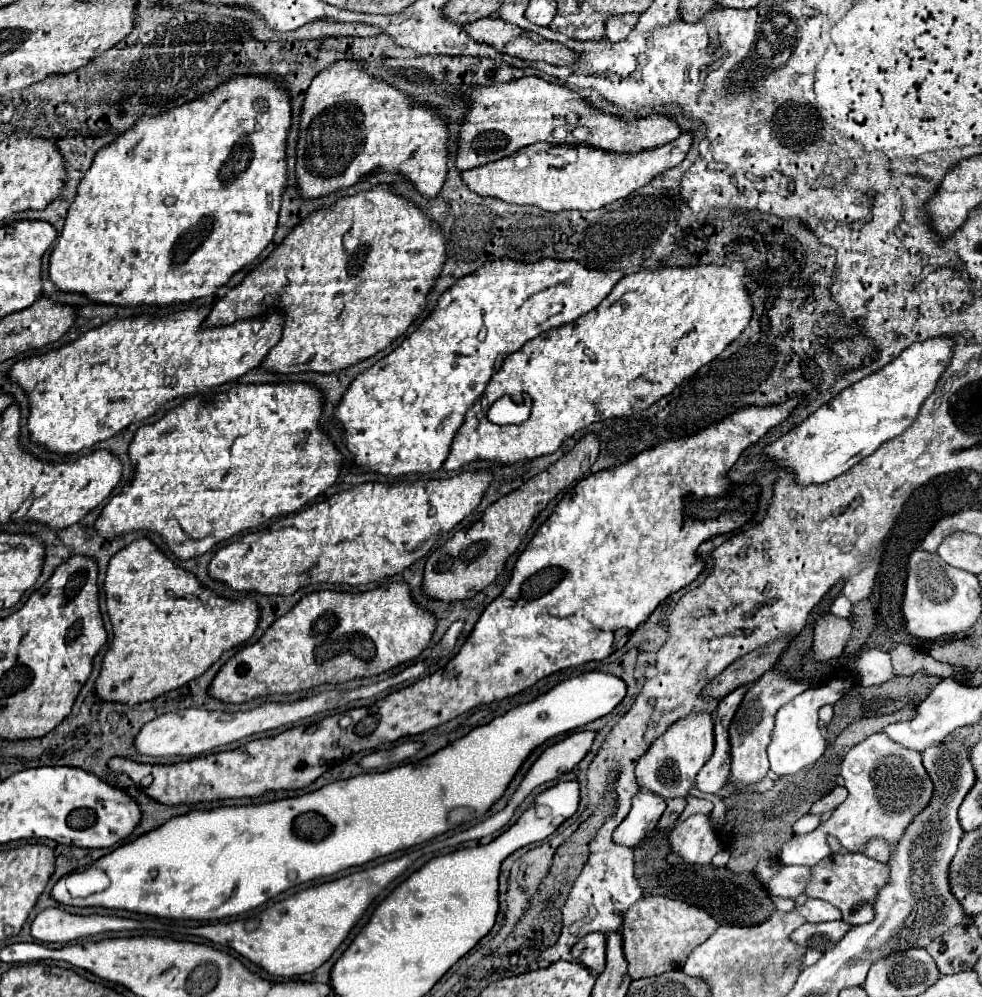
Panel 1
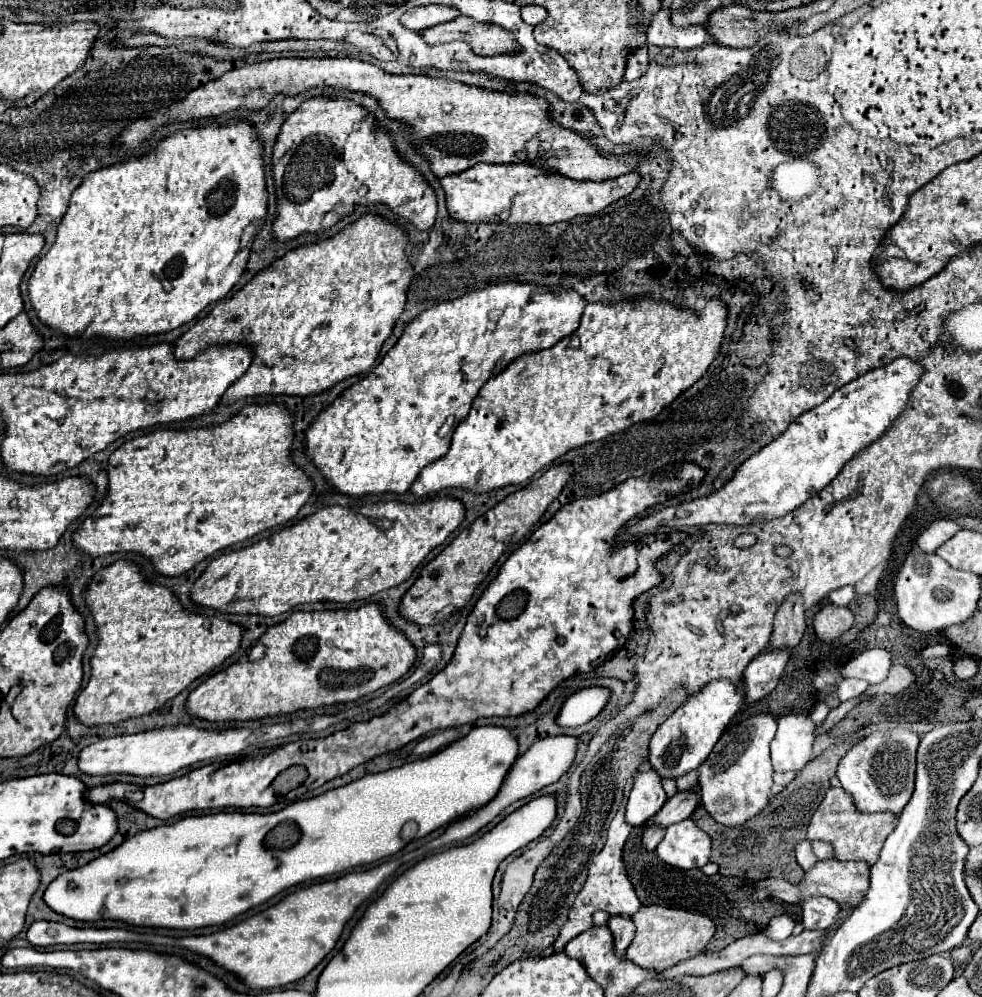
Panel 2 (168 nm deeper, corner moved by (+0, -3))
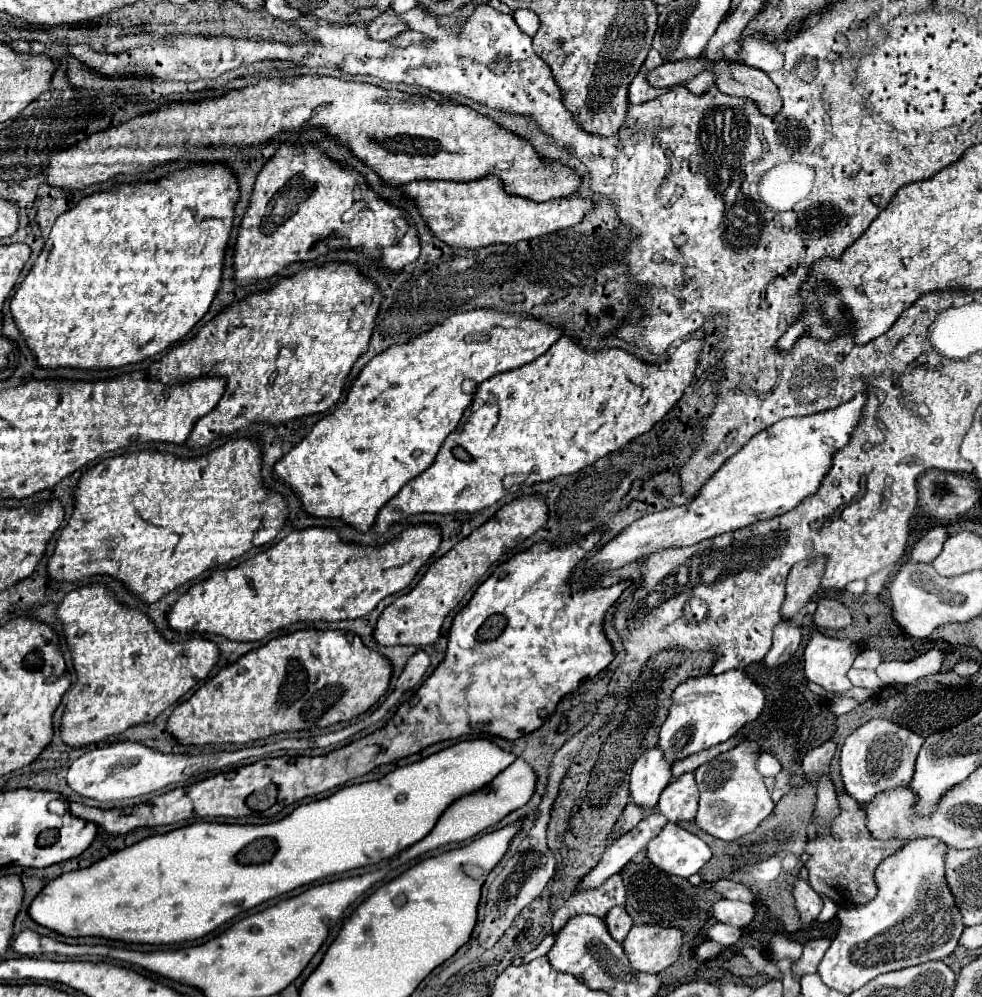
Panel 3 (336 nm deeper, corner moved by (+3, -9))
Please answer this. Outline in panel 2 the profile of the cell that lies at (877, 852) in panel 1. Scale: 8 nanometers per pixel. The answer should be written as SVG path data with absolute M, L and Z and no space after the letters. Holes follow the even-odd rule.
M831 787L825 799L819 803L819 809L813 813L807 839L809 841L827 841L833 845L833 859L839 861L865 861L867 865L875 863L875 857L881 853L881 847L887 835L895 829L897 815L891 813L861 813L855 809L851 793L841 787Z

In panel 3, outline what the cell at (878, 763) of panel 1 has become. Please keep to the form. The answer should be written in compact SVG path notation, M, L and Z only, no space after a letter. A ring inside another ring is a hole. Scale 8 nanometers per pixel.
M872 719L858 727L842 745L840 751L840 775L844 789L858 805L868 805L874 797L886 789L908 787L914 773L914 761L924 739L906 727L900 727L886 719Z

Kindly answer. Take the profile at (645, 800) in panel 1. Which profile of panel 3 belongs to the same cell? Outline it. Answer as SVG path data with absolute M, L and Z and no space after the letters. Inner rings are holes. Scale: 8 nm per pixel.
M650 749L640 757L630 773L630 797L646 813L658 807L662 789L670 783L670 765L662 761L660 749Z

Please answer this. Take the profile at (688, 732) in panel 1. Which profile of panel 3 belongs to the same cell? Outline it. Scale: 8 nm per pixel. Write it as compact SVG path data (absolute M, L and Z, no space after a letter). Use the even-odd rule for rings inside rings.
M726 671L720 675L702 675L676 687L672 693L670 713L660 729L658 747L664 753L664 761L674 763L694 753L710 749L730 739L740 727L754 721L764 707L762 689L750 681L744 671Z

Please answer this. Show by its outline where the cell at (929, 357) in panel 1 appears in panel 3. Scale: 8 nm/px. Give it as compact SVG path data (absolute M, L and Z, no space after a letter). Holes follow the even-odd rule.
M862 391L832 411L774 423L766 431L752 437L734 457L730 457L690 503L646 515L628 525L628 529L622 529L590 559L592 567L598 573L608 573L664 547L694 545L792 511L806 497L818 491L822 479L832 469L834 455L850 443L852 433L862 419L866 399L868 393Z

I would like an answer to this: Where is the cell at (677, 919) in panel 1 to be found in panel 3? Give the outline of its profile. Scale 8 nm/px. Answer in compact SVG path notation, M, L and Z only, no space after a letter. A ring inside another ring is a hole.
M634 925L622 947L636 971L660 973L668 969L684 945L684 931L660 925Z

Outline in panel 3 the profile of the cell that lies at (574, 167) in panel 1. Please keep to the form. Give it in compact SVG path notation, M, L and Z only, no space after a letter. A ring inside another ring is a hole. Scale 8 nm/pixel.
M486 175L476 181L412 181L402 187L410 197L416 199L416 205L430 225L432 233L440 241L456 247L478 249L484 245L496 243L516 243L522 239L534 239L540 235L554 233L558 229L578 225L582 219L596 209L592 199L584 197L564 197L550 201L532 201L520 195L510 195L504 191L504 185L498 177Z

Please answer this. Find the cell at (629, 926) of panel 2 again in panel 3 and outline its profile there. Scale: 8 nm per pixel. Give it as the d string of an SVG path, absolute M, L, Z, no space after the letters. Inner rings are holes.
M612 909L612 911L608 913L608 917L606 917L606 925L608 925L610 935L612 935L618 943L622 943L622 941L626 939L628 931L632 929L632 919L630 919L630 915L626 913L626 909Z

